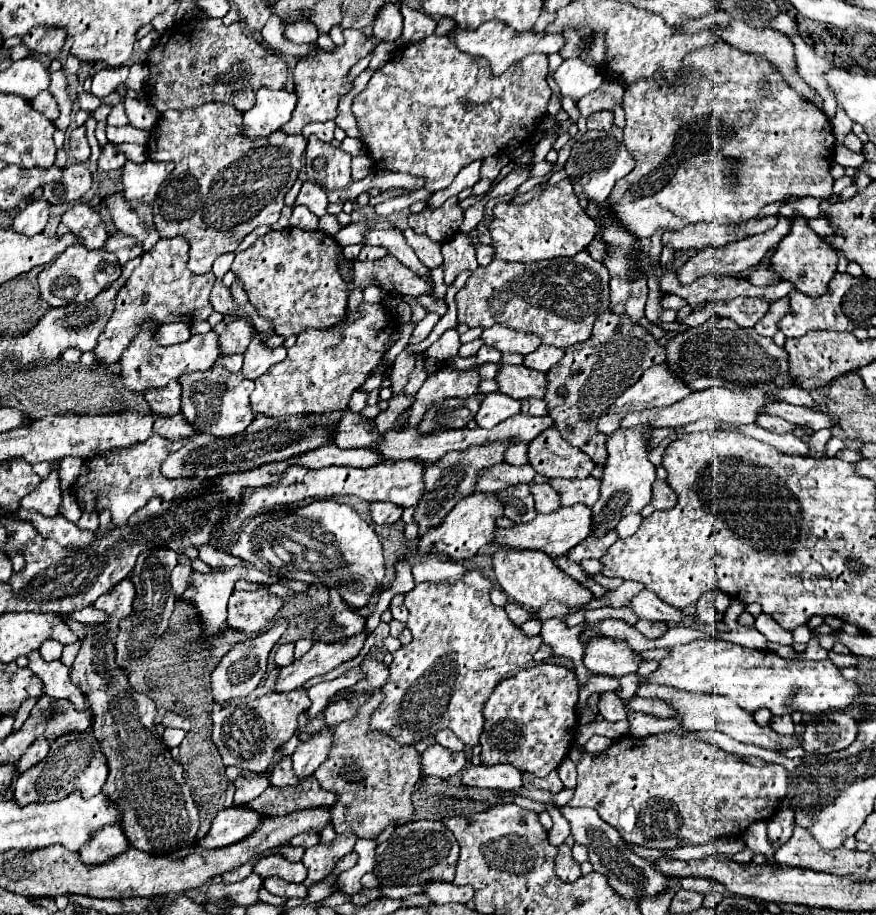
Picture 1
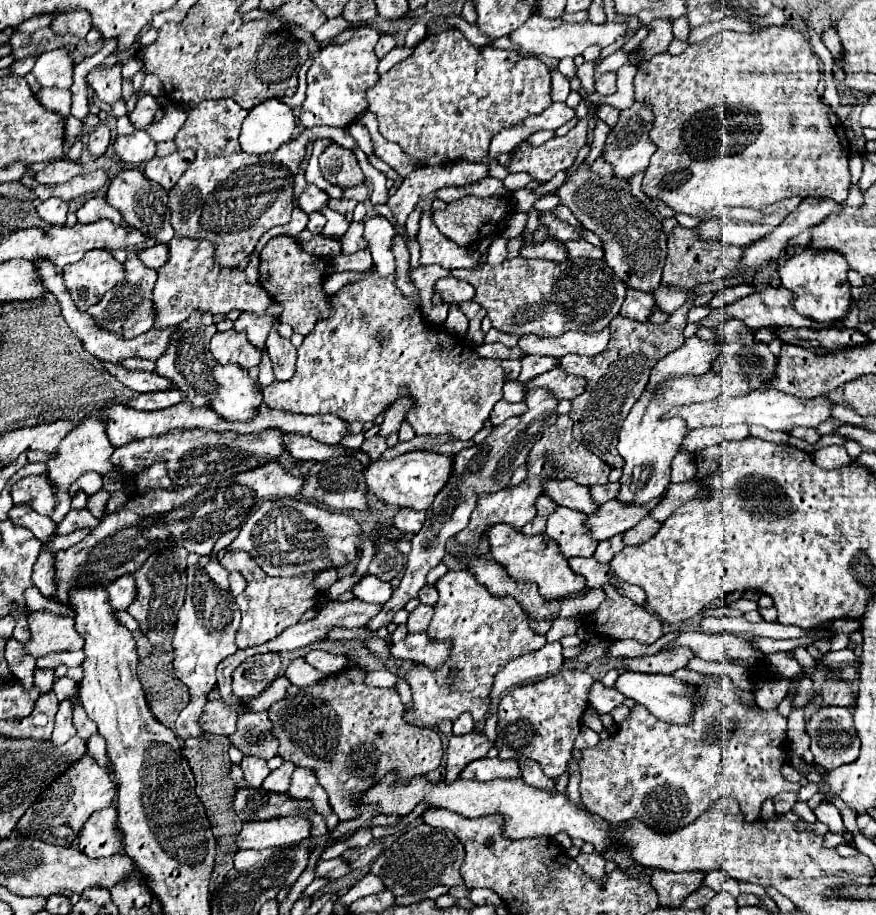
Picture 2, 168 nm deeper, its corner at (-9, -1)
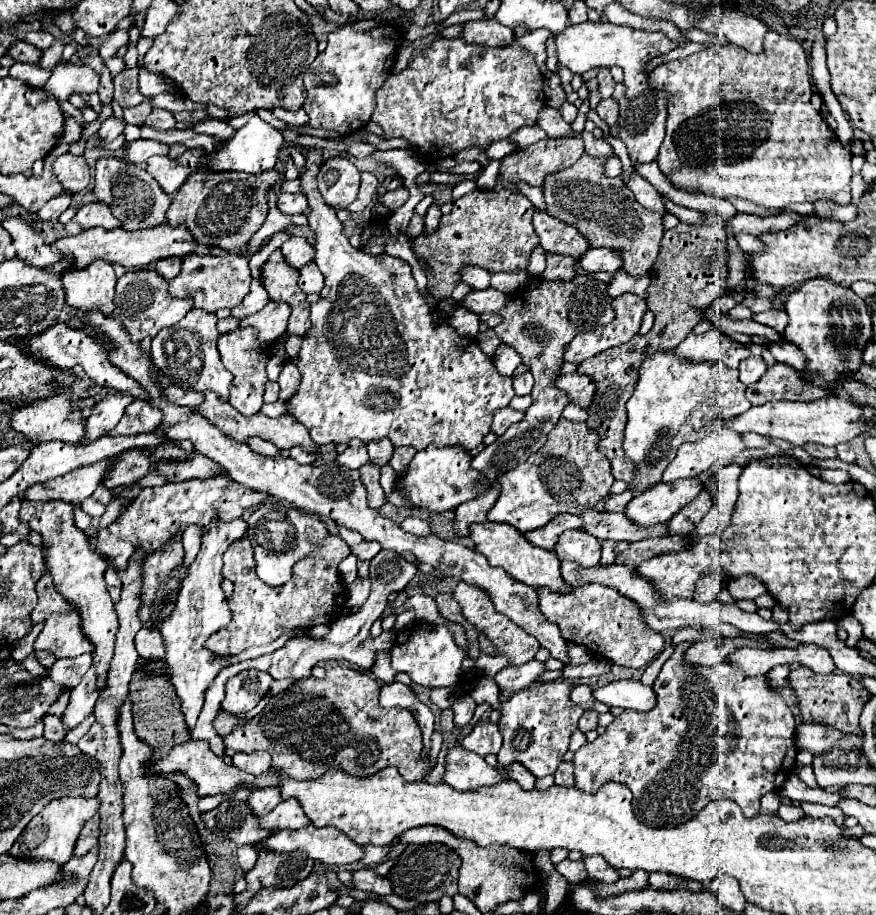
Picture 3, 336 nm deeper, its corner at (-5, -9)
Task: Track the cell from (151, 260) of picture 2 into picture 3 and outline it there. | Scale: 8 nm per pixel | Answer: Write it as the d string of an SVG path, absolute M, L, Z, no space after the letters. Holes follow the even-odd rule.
M164 258L164 260L158 260L154 268L156 268L156 272L162 278L170 280L172 276L176 276L180 272L180 258Z

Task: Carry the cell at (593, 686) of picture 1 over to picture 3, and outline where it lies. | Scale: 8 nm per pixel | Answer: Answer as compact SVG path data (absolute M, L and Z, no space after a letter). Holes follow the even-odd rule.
M618 680L594 690L594 698L608 704L620 706L626 710L648 712L656 706L656 692L652 686L644 686L640 680Z

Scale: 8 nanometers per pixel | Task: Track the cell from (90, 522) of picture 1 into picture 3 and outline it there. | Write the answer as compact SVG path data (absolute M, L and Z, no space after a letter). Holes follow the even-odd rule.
M44 570L42 578L36 582L36 592L38 592L38 606L32 610L32 616L30 616L32 626L36 626L38 622L42 622L44 618L48 618L54 612L72 610L72 606L56 592L56 588L52 584L52 576L48 574L48 570Z

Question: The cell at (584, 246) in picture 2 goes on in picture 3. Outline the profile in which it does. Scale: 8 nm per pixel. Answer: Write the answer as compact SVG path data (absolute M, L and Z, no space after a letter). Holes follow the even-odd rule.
M598 248L594 254L584 254L580 264L586 272L616 272L622 266L622 258L616 250Z

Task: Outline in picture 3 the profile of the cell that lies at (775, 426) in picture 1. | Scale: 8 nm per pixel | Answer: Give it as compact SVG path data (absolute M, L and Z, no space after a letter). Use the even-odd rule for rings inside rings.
M804 444L802 446L810 456L814 458L836 458L836 448L828 448L828 446L822 446L822 444Z

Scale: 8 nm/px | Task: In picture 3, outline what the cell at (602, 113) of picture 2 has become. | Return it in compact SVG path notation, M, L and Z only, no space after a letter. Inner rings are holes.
M612 98L600 100L600 104L596 106L596 112L608 126L614 126L616 120L618 120L618 102L612 100Z

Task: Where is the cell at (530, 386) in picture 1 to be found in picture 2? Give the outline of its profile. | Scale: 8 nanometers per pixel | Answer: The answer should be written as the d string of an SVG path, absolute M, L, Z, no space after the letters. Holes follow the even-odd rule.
M558 366L558 368L552 368L552 370L536 376L534 380L526 382L524 386L526 386L526 390L530 390L530 388L548 388L558 400L574 400L576 396L584 394L586 380L582 376L566 374Z

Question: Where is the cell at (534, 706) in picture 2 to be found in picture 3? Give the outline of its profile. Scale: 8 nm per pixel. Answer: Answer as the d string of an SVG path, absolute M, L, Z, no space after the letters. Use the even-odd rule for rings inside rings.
M568 680L554 682L536 682L526 690L516 692L506 702L492 702L492 708L500 712L498 728L502 734L502 748L498 752L498 766L504 768L512 762L520 762L526 766L536 778L544 778L554 774L558 764L562 762L564 752L568 750L570 736L578 728L578 718L582 716L582 708L570 700L574 684Z

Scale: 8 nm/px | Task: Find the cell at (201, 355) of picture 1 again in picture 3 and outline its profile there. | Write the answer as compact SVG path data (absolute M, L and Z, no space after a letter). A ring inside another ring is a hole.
M236 328L232 332L220 334L218 336L218 352L220 352L220 360L224 364L226 370L232 372L234 380L232 380L232 388L230 388L230 404L244 416L252 416L260 410L262 406L262 394L264 394L264 382L266 378L266 362L270 358L272 346L270 344L260 344L256 330L254 328Z

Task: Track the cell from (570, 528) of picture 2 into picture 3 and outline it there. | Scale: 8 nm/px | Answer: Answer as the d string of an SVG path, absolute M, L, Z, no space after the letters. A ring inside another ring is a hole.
M566 530L558 538L554 554L560 562L570 560L584 568L592 568L600 562L600 540L584 530Z

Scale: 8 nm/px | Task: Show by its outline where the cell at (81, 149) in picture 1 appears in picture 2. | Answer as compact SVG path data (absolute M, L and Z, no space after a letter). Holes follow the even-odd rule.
M102 124L98 126L90 136L88 136L88 150L92 156L102 156L110 144L110 138L112 138L112 130Z

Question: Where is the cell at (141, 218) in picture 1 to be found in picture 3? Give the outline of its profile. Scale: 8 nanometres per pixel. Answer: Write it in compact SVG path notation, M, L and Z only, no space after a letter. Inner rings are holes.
M100 158L96 162L94 184L96 198L110 206L112 214L122 222L124 230L146 230L166 224L164 214L170 206L170 196L158 188L156 180L144 168L118 158Z

